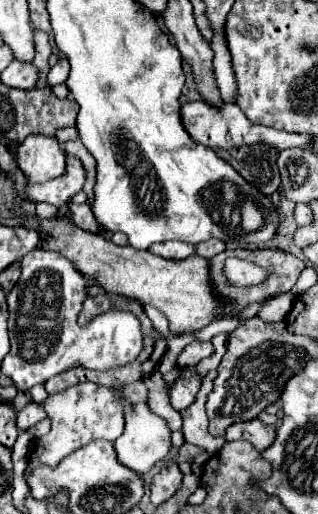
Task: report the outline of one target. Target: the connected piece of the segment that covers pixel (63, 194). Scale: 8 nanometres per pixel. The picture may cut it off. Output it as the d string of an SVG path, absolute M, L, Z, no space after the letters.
M66 154L66 173L60 179L52 179L46 183L26 183L26 199L30 203L50 203L64 205L72 199L84 185L84 167L76 157Z

